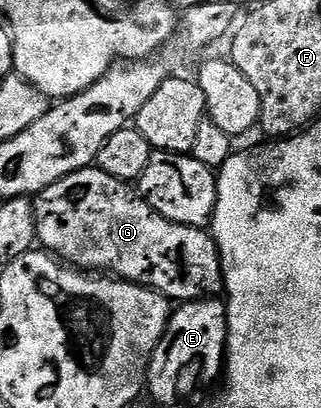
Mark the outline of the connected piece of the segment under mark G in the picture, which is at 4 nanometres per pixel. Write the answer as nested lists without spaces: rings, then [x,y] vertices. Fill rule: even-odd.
[[[97,168],[72,172],[64,176],[64,180],[44,188],[44,192],[33,199],[33,204],[37,241],[41,249],[75,270],[101,272],[124,282],[135,282],[137,286],[160,292],[178,304],[223,293],[222,256],[218,253],[213,233],[197,226],[176,224],[160,216],[160,212],[150,207],[131,183],[116,180],[108,176],[108,172]]]

